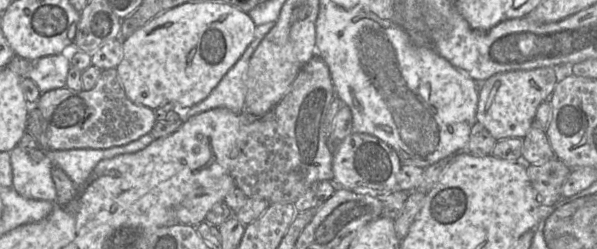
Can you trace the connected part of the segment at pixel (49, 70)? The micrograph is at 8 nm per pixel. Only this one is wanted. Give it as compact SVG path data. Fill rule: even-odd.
M69 53L50 55L35 61L27 77L36 84L42 94L65 87L69 69Z

